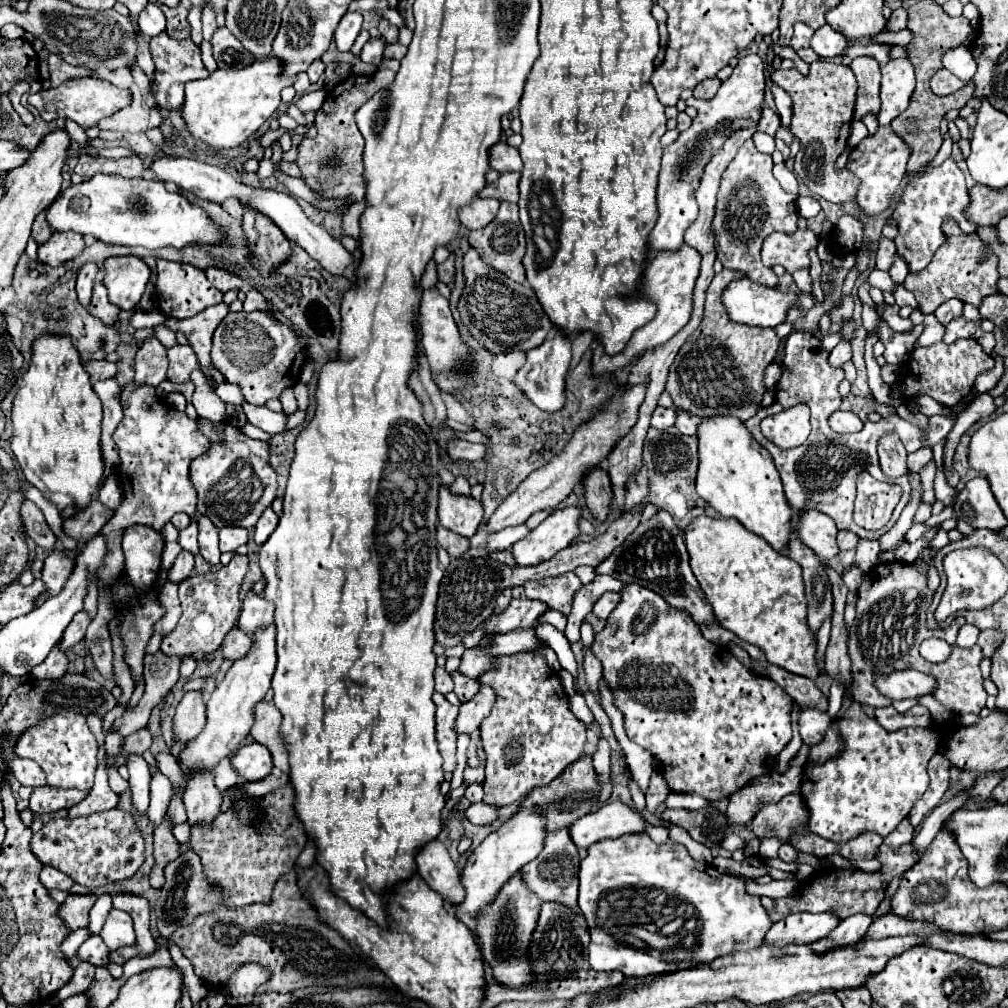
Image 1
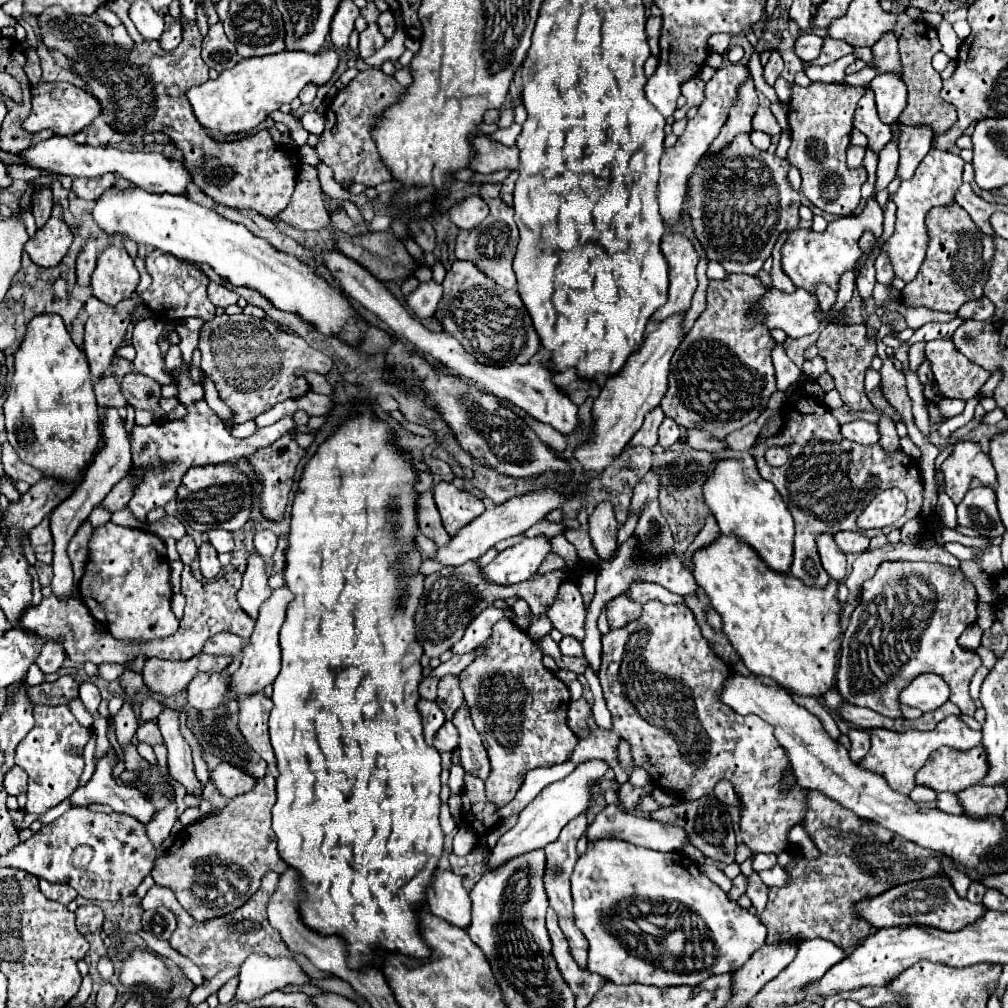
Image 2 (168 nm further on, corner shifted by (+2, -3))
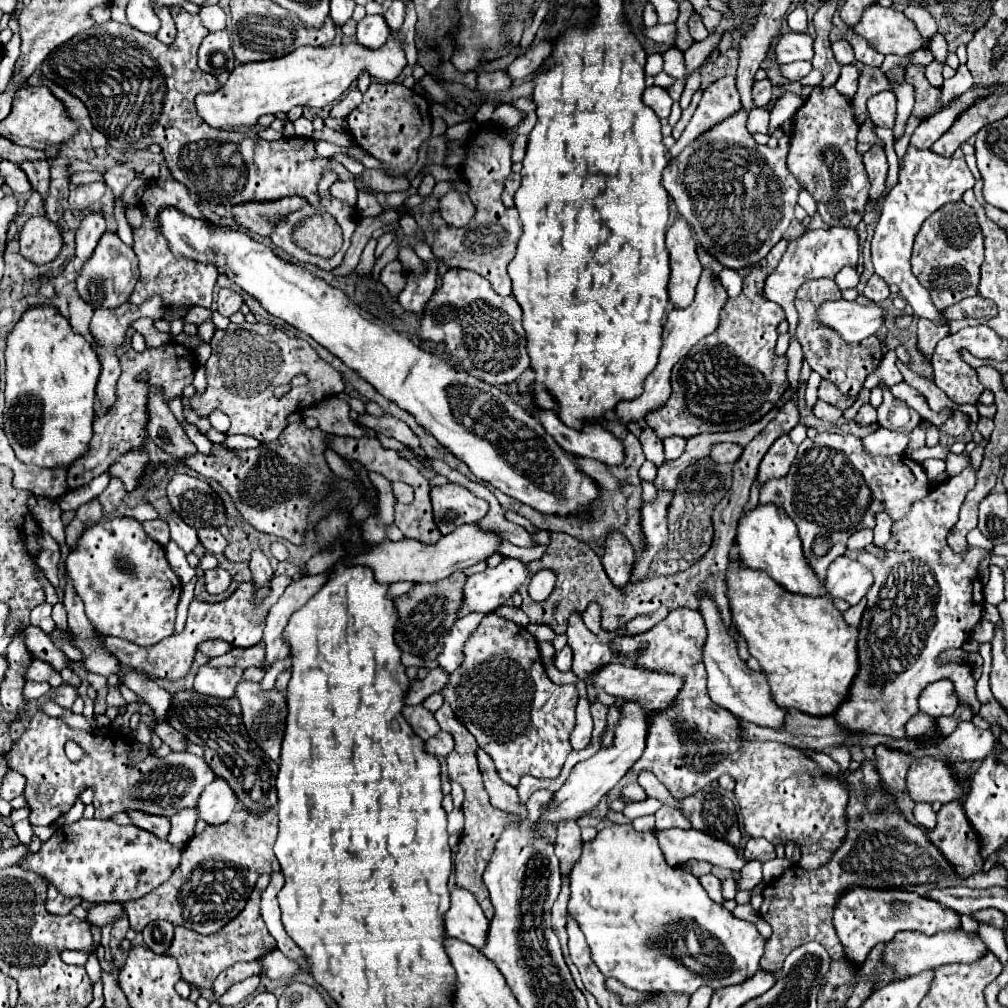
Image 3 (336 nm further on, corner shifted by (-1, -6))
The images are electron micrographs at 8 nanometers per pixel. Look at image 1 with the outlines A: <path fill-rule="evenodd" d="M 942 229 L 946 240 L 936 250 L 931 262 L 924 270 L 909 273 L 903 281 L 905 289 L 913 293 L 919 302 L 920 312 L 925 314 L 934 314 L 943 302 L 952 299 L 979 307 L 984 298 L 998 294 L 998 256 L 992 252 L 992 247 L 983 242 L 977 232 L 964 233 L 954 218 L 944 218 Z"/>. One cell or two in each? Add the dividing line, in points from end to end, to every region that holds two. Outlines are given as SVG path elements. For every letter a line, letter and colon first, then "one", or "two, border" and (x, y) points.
A: one

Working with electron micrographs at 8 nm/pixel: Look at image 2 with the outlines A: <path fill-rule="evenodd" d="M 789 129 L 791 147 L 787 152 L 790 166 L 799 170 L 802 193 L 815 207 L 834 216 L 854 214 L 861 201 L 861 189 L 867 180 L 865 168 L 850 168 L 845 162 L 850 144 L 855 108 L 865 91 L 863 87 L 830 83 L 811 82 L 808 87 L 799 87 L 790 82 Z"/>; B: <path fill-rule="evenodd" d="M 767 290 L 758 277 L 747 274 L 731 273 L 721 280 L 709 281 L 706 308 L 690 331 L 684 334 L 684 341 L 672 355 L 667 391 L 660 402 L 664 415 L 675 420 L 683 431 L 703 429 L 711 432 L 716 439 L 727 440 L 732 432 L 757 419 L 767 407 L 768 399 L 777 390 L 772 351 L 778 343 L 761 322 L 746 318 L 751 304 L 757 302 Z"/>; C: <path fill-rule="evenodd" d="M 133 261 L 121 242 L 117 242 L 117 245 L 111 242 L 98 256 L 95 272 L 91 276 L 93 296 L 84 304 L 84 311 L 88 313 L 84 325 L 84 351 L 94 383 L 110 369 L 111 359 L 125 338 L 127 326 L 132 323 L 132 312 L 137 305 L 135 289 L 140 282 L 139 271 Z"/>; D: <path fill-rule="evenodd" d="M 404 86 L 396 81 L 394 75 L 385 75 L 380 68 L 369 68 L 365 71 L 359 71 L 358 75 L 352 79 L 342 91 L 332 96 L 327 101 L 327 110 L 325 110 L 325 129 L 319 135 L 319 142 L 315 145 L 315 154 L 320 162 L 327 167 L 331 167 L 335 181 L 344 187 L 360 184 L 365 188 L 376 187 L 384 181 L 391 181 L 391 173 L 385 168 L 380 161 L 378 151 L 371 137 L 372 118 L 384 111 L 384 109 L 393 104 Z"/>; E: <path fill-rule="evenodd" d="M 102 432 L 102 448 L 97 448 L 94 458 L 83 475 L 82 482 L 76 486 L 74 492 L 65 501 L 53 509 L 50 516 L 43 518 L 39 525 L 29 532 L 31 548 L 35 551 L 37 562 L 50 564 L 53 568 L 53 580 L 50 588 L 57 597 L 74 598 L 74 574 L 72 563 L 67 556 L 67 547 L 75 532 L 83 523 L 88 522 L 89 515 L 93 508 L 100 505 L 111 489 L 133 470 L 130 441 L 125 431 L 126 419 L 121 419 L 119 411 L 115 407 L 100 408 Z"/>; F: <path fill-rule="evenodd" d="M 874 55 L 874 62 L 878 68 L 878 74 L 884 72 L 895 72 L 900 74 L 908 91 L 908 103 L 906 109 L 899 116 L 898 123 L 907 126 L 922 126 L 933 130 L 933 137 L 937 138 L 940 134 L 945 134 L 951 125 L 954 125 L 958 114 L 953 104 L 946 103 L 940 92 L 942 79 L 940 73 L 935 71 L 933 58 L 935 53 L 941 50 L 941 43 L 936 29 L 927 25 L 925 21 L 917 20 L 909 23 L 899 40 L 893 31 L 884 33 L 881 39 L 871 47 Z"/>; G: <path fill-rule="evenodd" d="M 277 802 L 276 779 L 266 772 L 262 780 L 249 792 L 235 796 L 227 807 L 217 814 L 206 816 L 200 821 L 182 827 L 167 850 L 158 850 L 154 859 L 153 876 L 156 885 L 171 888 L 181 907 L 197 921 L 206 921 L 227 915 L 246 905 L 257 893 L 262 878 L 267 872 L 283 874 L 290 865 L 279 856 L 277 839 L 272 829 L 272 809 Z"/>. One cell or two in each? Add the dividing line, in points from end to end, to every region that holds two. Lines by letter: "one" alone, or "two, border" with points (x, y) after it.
A: one
B: one
C: two, border (93, 296), (96, 296), (110, 306), (127, 297), (134, 297)
D: one
E: two, border (50, 516), (49, 530), (53, 542), (50, 563)
F: two, border (898, 40), (897, 52), (900, 73)
G: one

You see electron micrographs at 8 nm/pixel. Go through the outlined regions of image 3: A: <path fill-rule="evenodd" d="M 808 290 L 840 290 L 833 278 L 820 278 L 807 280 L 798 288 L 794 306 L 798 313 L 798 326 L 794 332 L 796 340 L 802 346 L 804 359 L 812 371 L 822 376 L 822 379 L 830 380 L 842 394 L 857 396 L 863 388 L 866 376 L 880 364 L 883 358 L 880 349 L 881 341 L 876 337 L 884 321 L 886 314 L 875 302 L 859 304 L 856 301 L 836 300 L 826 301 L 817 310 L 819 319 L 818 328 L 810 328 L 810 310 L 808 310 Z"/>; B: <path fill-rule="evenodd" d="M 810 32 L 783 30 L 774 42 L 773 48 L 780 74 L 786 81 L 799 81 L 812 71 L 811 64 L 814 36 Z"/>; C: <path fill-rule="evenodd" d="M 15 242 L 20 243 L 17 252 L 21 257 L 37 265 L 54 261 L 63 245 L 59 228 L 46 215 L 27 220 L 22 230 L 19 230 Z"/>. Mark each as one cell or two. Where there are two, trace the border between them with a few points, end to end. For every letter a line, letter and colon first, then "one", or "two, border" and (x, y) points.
A: two, border (821, 326), (832, 328), (849, 343), (875, 335)
B: two, border (810, 61), (797, 60), (780, 65)
C: one

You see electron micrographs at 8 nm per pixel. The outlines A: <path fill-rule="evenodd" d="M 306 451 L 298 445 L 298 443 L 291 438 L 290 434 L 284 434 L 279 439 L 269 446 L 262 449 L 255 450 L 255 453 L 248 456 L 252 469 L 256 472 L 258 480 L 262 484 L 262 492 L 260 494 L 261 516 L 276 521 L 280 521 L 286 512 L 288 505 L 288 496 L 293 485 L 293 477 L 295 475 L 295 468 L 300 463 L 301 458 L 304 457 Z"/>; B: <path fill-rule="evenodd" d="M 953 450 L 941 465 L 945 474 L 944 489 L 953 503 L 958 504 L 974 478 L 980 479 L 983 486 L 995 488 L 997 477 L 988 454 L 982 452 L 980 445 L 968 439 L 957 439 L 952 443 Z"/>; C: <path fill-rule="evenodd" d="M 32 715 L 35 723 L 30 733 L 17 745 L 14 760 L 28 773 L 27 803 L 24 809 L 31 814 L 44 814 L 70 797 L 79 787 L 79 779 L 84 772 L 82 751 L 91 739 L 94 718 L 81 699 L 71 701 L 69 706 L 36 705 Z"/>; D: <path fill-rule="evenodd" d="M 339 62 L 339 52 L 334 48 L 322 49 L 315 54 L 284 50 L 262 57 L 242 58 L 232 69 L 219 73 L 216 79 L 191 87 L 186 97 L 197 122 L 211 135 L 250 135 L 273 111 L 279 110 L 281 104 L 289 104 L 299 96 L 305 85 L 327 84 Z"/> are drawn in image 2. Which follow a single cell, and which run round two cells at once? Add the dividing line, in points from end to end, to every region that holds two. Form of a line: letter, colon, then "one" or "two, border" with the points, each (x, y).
A: one
B: one
C: two, border (68, 706), (70, 712), (84, 726), (91, 730)
D: one

